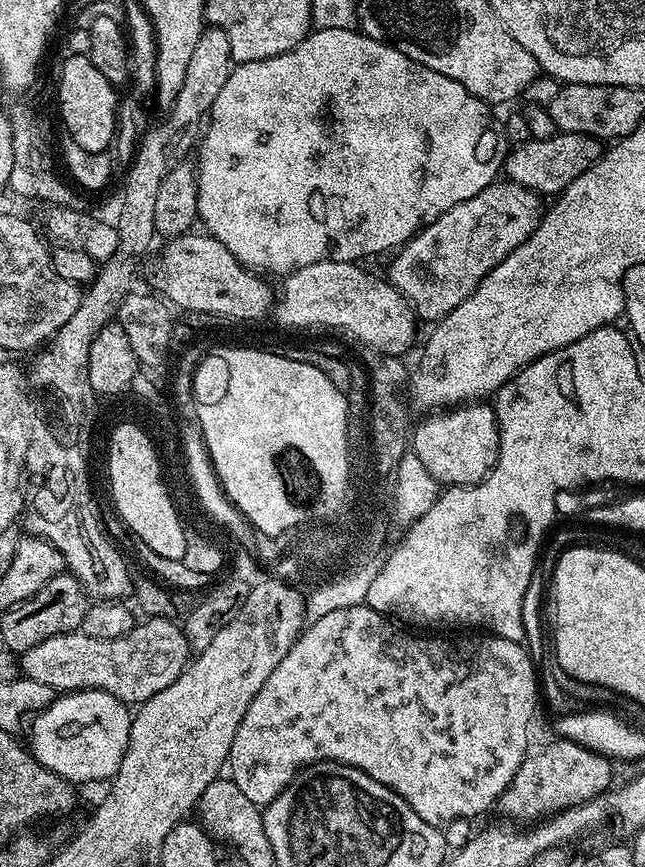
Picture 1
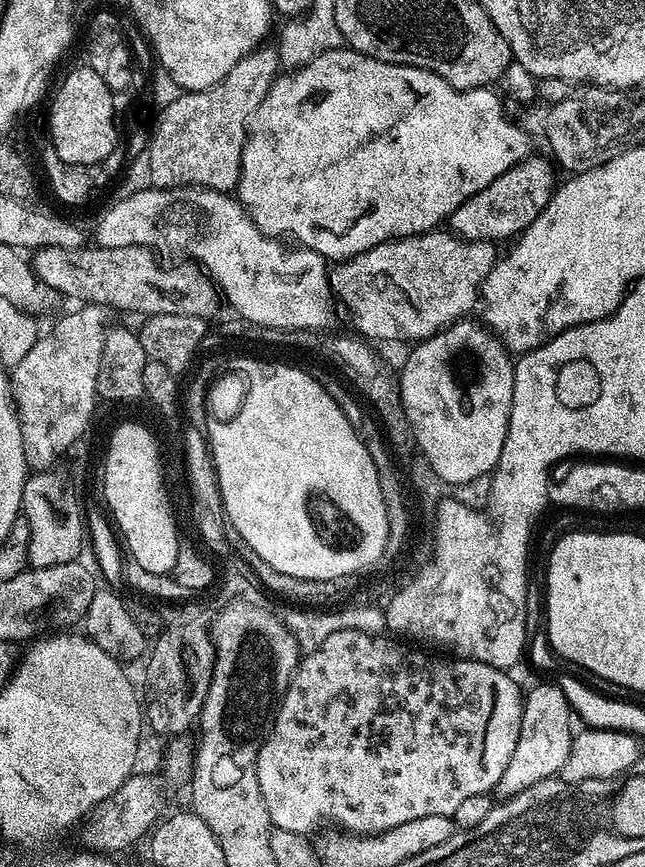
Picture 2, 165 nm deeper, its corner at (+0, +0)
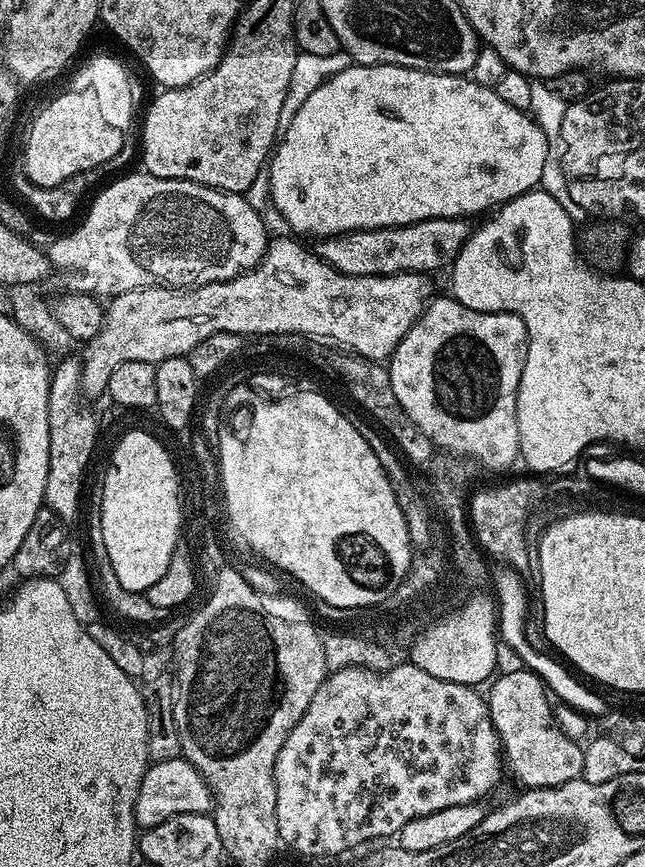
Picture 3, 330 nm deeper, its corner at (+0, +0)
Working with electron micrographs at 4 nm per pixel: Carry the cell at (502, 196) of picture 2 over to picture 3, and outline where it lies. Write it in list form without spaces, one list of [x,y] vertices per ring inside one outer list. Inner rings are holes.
[[[434,218],[433,220],[423,220],[414,222],[406,226],[394,226],[393,228],[367,228],[364,232],[344,232],[340,236],[330,236],[319,241],[314,252],[325,263],[334,270],[342,274],[351,276],[389,276],[399,272],[422,272],[433,274],[439,268],[447,269],[456,255],[462,250],[464,243],[468,241],[470,235],[469,221],[461,218],[451,220],[450,218]]]

